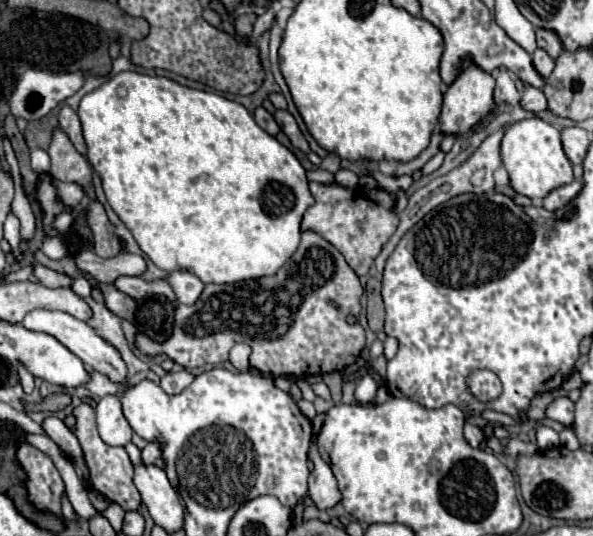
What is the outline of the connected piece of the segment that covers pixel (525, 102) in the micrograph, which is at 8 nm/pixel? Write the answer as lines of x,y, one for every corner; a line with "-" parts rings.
525,86
523,94
521,94
521,108
529,110
529,112
541,112
541,110
547,110
545,94
543,94
539,88

